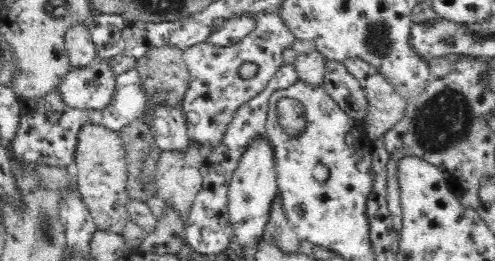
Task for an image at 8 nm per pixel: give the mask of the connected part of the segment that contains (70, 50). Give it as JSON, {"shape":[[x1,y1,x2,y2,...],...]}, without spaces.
{"shape":[[84,25,68,28,64,37,64,46,73,68,88,66,97,58,90,31]]}

